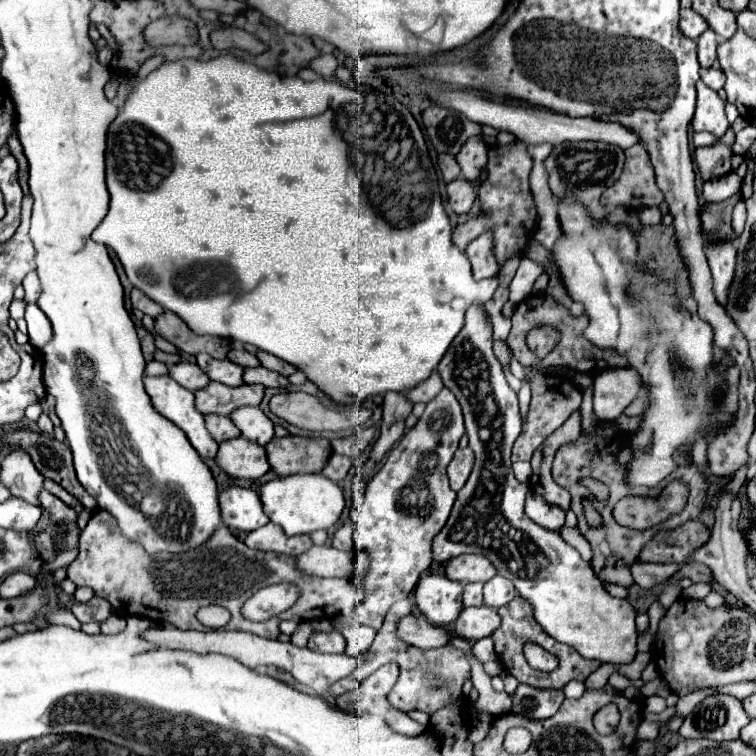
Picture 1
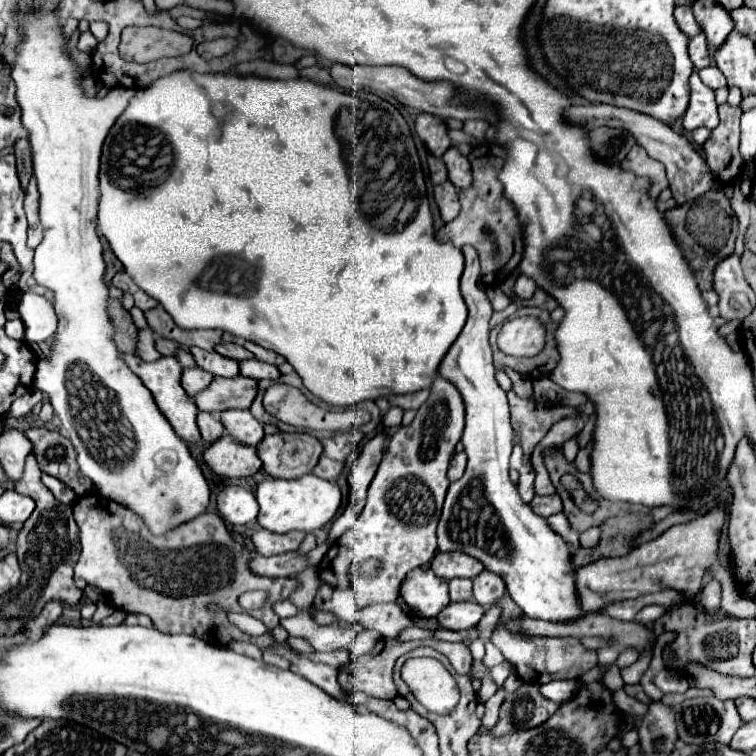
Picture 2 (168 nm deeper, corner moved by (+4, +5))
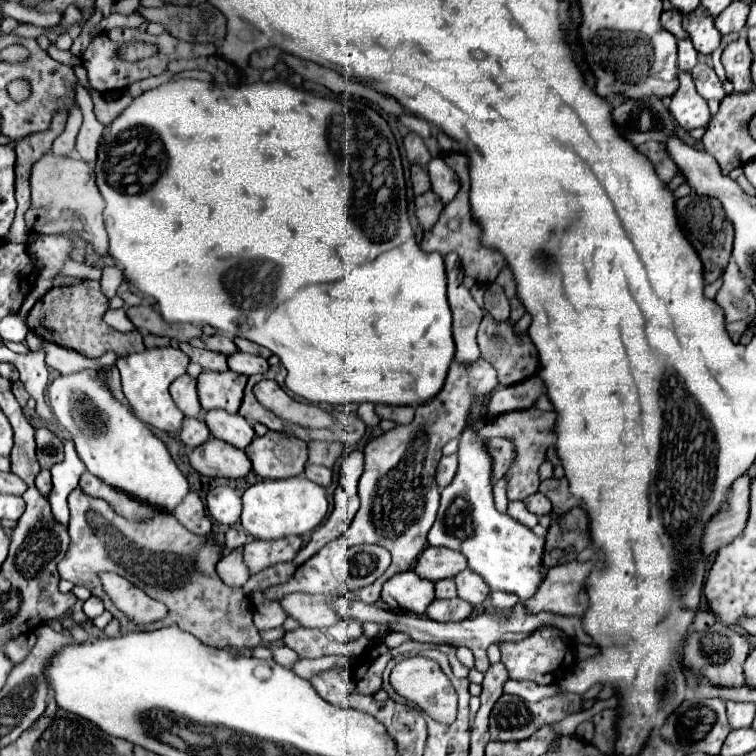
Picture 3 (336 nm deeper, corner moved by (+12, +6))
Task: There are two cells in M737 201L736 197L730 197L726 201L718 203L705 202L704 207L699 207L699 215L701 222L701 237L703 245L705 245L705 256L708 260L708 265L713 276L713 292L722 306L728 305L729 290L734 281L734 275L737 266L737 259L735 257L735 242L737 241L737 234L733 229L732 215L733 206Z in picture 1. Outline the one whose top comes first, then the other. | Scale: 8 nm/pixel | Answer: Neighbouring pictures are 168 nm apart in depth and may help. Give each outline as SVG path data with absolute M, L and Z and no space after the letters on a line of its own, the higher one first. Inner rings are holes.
M730 197L726 201L720 201L715 204L705 202L704 207L699 207L703 245L718 246L719 243L735 243L737 241L738 236L735 233L735 229L733 229L732 223L733 206L735 206L736 201L736 197Z
M725 242L719 243L718 246L705 245L705 256L713 276L714 295L718 303L726 307L737 266L735 244Z

